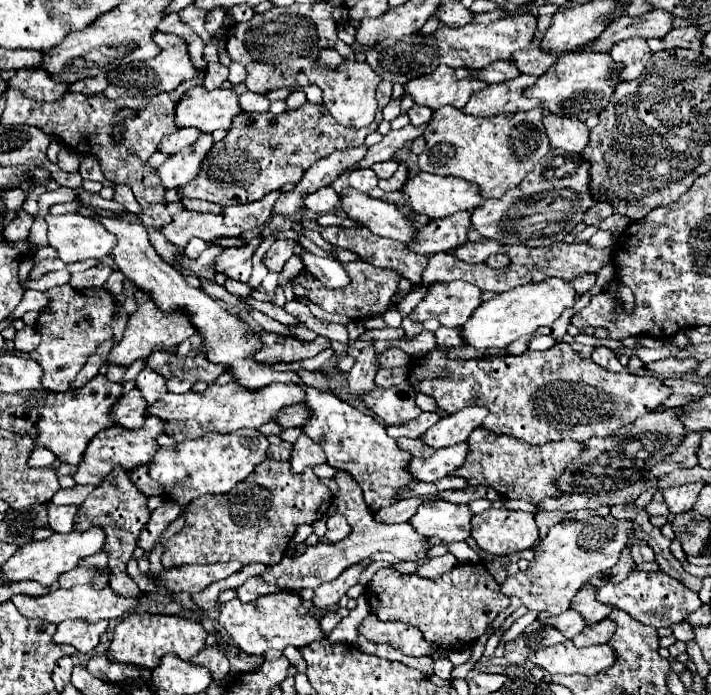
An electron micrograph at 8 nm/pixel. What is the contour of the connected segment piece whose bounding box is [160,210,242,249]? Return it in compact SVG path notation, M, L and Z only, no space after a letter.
M178 212L172 216L172 222L160 230L168 242L183 249L191 238L214 241L224 236L240 236L240 228L228 228L222 222L222 214L198 214L198 212Z

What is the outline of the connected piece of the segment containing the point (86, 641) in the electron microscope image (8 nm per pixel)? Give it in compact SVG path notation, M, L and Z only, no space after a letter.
M64 620L58 624L54 642L74 646L80 654L90 656L94 648L100 644L100 634L106 630L106 624L106 620L98 624L88 624L84 620Z

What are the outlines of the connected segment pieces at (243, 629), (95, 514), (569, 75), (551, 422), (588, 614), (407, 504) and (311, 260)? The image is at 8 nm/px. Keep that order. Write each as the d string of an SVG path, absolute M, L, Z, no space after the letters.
M278 592L278 594L260 596L258 600L248 604L240 602L238 598L224 602L220 606L218 622L230 634L230 638L240 646L242 652L254 656L264 656L266 650L270 648L274 650L284 650L286 646L304 648L310 642L324 638L318 620L306 612L296 592Z
M116 468L78 506L78 514L74 518L74 530L78 530L78 532L80 530L84 532L84 530L92 528L92 526L104 528L106 544L104 544L102 550L108 552L108 568L112 568L110 588L118 596L136 596L136 598L142 596L142 590L136 586L136 582L126 572L126 562L132 558L132 552L136 548L136 538L138 538L140 530L144 528L144 524L150 518L150 510L146 508L146 502L148 502L148 496L138 492L138 488L130 482L130 472L126 472L122 468Z
M606 52L564 54L556 64L552 64L552 68L548 68L548 72L544 72L544 76L536 80L536 84L524 90L524 96L538 98L542 108L556 116L576 116L578 120L586 120L588 116L596 116L602 108L608 106L616 84L616 80L608 78L608 72L616 68L620 66L612 62Z
M558 342L544 352L526 350L520 356L504 354L504 356L484 356L470 360L450 360L446 346L436 346L428 354L412 358L412 366L408 370L408 382L414 392L432 396L440 410L446 414L458 412L466 406L484 406L490 414L484 418L482 428L496 432L496 436L508 434L526 444L546 444L552 440L576 440L588 442L594 436L610 436L618 428L634 422L638 416L644 416L658 408L668 396L670 388L658 382L652 376L638 376L622 372L608 372L594 364L590 358L580 358L566 342Z
M580 588L580 592L572 598L572 604L570 604L572 610L580 612L584 616L584 622L590 626L590 624L596 624L600 620L604 620L612 608L606 606L606 604L600 604L596 600L596 592L592 588Z
M436 494L426 496L426 498L408 498L408 500L400 500L388 508L380 508L378 512L374 512L374 520L380 524L400 524L400 522L408 522L410 516L416 512L416 508L422 504L422 500L438 500Z
M296 246L296 256L302 260L304 270L316 276L322 284L330 288L344 288L348 284L348 274L336 258L320 258L314 256L310 250Z

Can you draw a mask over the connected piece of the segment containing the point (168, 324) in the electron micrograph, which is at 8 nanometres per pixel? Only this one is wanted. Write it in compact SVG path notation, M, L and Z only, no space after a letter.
M150 300L142 306L138 306L138 310L130 316L128 326L124 330L124 336L120 340L120 344L114 344L114 348L110 350L106 362L108 364L116 364L116 366L130 366L140 358L146 358L148 354L156 352L156 350L164 350L164 352L172 352L176 354L178 346L190 338L194 334L192 324L188 320L188 316L184 316L182 312L174 312L174 314L162 314Z

